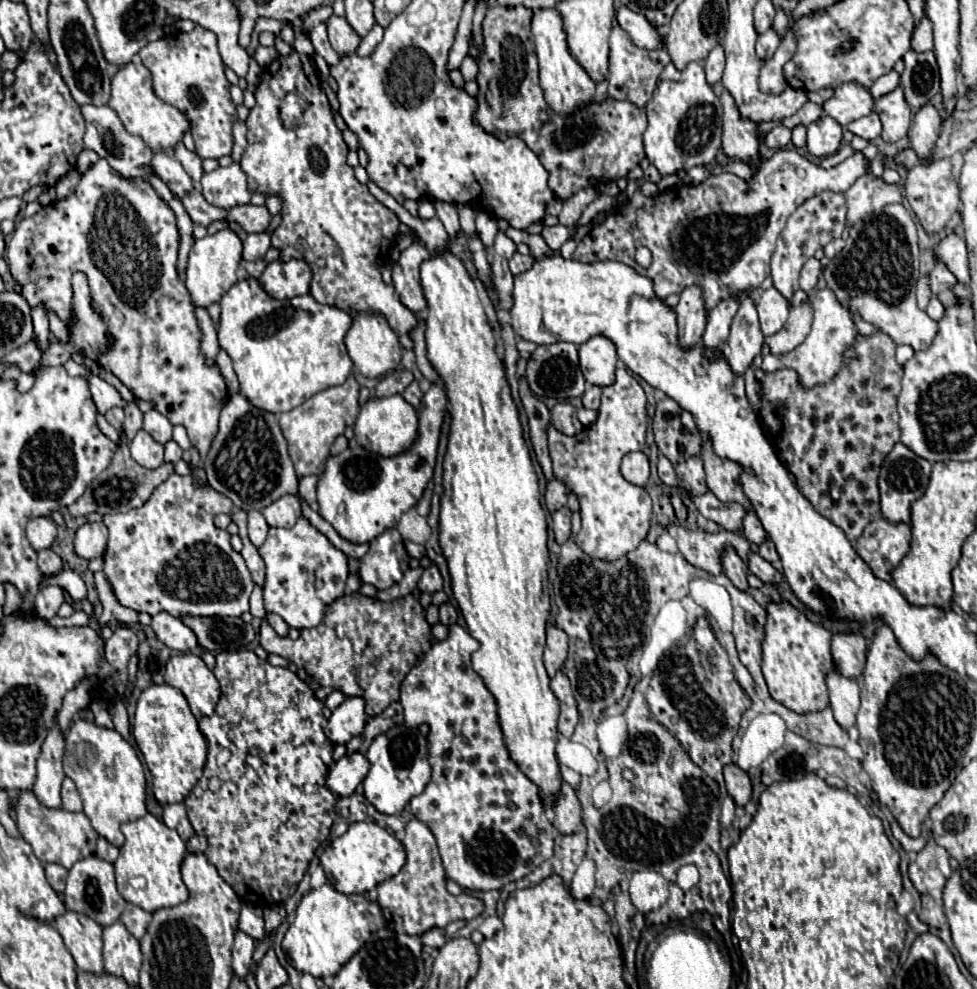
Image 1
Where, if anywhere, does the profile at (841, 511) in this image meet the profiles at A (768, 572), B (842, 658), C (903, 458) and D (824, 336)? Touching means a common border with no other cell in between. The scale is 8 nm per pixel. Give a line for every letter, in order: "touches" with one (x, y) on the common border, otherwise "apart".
A: apart
B: apart
C: touches (878, 477)
D: touches (817, 384)

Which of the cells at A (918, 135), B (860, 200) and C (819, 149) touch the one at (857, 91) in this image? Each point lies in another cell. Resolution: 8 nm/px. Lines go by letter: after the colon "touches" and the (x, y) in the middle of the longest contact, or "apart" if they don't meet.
A: apart
B: apart
C: touches (833, 119)

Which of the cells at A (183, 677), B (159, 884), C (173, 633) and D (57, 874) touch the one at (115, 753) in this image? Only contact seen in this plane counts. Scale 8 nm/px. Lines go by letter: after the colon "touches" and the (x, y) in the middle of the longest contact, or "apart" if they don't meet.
A: apart
B: touches (123, 824)
C: apart
D: apart

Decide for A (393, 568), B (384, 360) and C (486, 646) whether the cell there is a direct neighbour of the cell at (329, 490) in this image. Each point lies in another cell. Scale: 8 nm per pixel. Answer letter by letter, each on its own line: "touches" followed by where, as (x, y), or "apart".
A: touches (381, 532)
B: apart
C: touches (446, 396)

